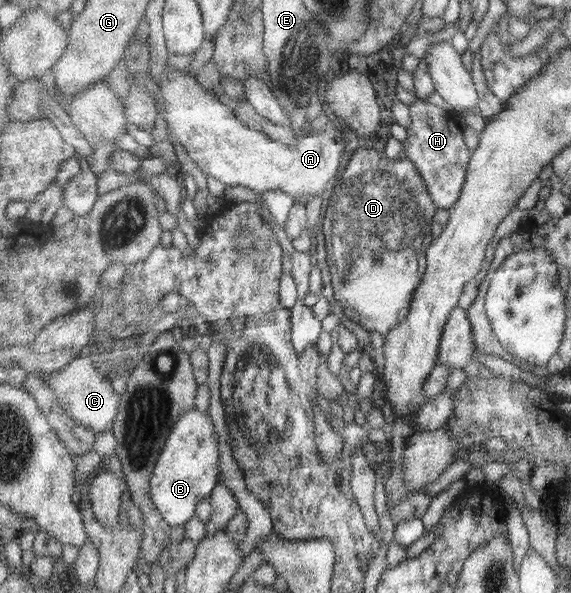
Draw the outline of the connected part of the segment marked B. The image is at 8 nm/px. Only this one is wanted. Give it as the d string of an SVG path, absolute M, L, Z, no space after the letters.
M193 409L185 412L177 419L174 430L166 441L163 452L159 456L151 479L151 495L158 512L171 527L185 526L195 517L197 504L202 500L209 501L213 489L220 483L221 474L220 438L216 432L216 422L208 412Z

